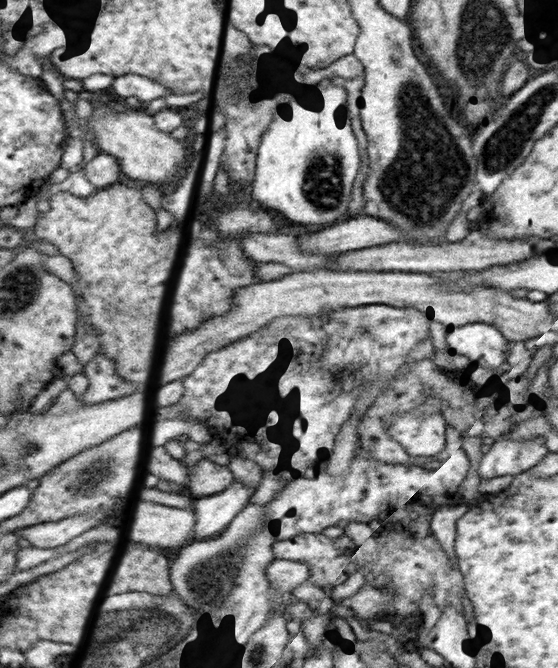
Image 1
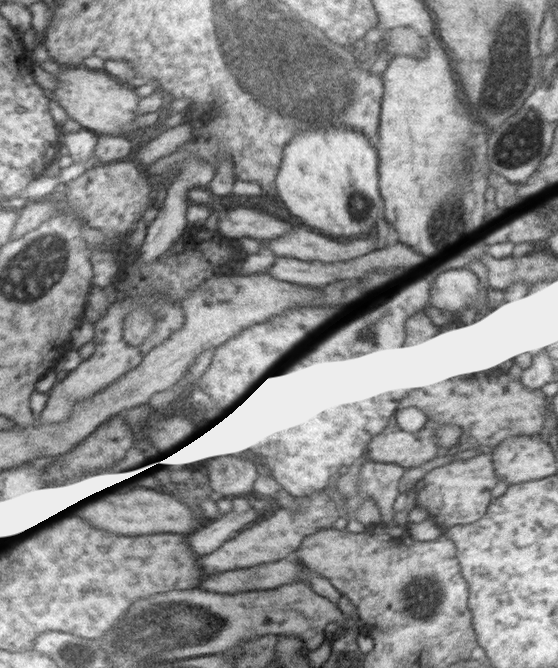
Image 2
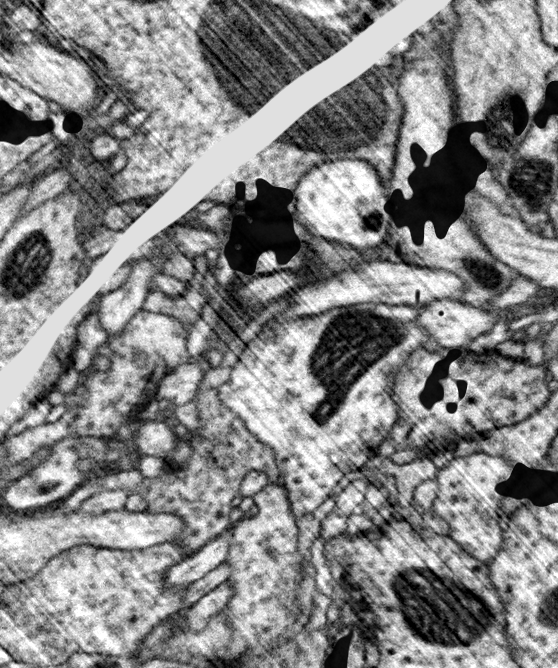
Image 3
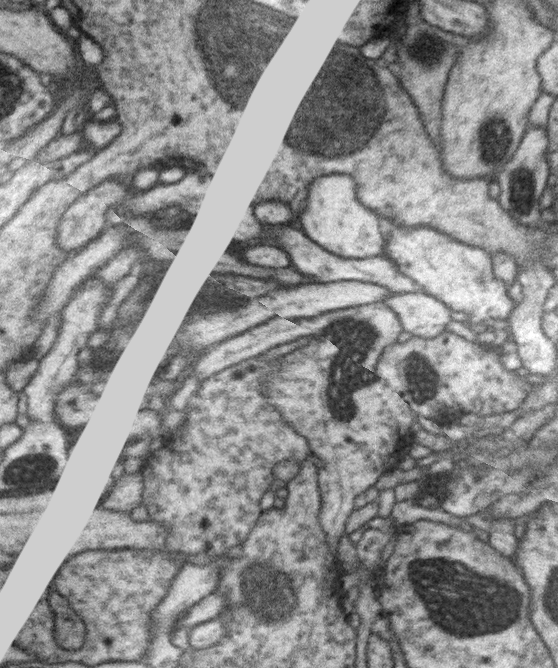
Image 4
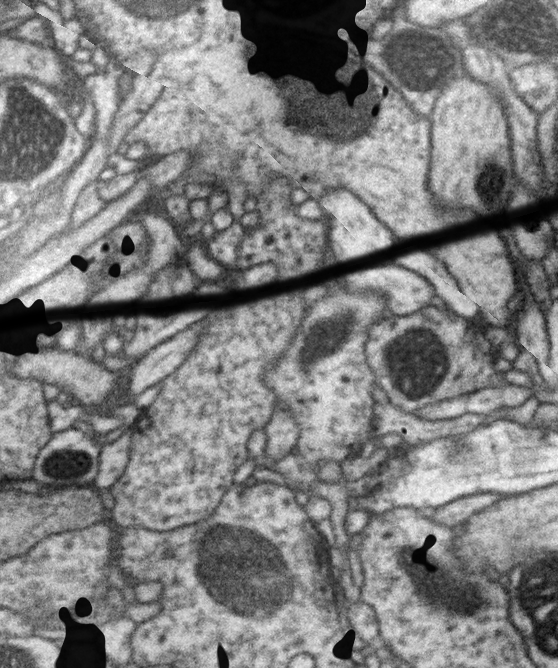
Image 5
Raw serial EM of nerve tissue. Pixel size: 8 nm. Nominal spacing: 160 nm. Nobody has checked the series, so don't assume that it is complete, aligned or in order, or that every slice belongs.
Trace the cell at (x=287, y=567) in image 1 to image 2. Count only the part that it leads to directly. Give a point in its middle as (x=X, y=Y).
(x=272, y=576)

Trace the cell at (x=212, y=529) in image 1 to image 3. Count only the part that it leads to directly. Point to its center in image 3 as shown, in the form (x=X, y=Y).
(x=218, y=553)

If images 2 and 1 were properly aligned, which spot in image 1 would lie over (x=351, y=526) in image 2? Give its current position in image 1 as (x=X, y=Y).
(x=331, y=527)

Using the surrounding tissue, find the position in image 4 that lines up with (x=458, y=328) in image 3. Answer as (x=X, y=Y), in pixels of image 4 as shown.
(x=446, y=320)

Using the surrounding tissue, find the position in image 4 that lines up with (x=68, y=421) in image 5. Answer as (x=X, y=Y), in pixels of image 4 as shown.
(x=39, y=427)

